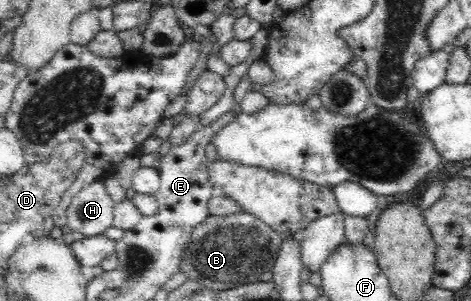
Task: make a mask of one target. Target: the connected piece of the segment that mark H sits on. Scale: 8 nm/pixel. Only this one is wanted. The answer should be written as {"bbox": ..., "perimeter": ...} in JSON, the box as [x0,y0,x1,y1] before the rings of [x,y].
{"bbox":[66,181,116,237],"perimeter":[[[96,181],[77,193],[66,210],[68,226],[71,231],[77,231],[85,237],[103,235],[108,228],[113,226],[114,206],[116,202],[105,192],[104,182]]]}

